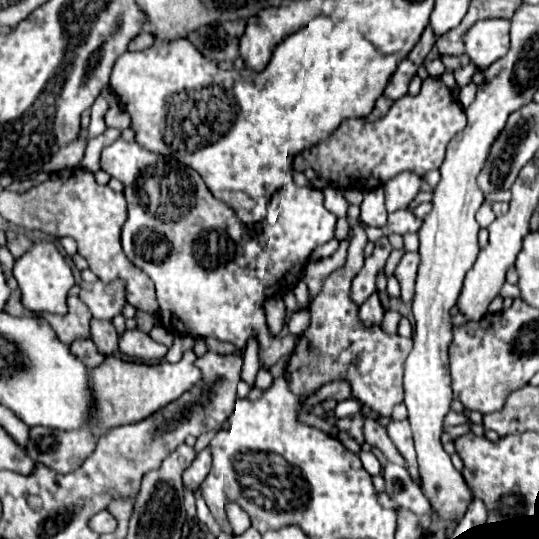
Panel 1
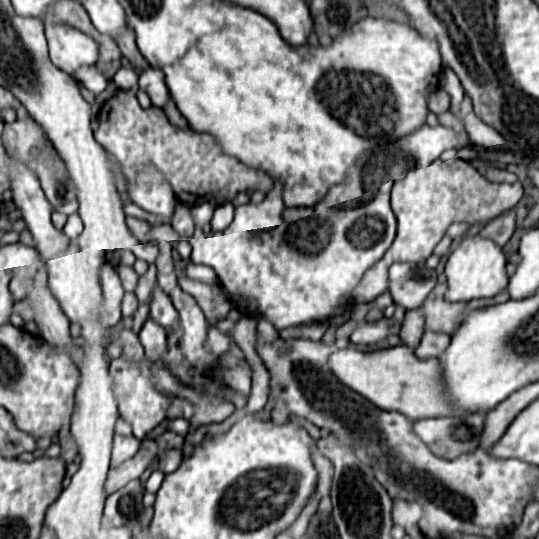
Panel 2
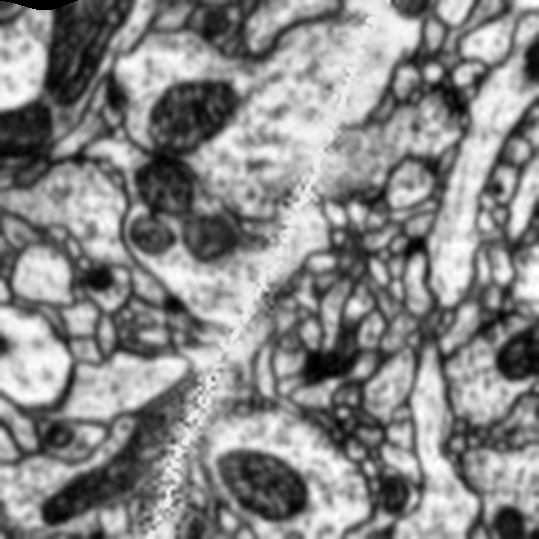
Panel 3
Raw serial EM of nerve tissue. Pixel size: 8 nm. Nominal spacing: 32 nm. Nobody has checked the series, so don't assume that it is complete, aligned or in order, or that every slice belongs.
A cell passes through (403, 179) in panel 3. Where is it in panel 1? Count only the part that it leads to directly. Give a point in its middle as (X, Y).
(400, 191)

